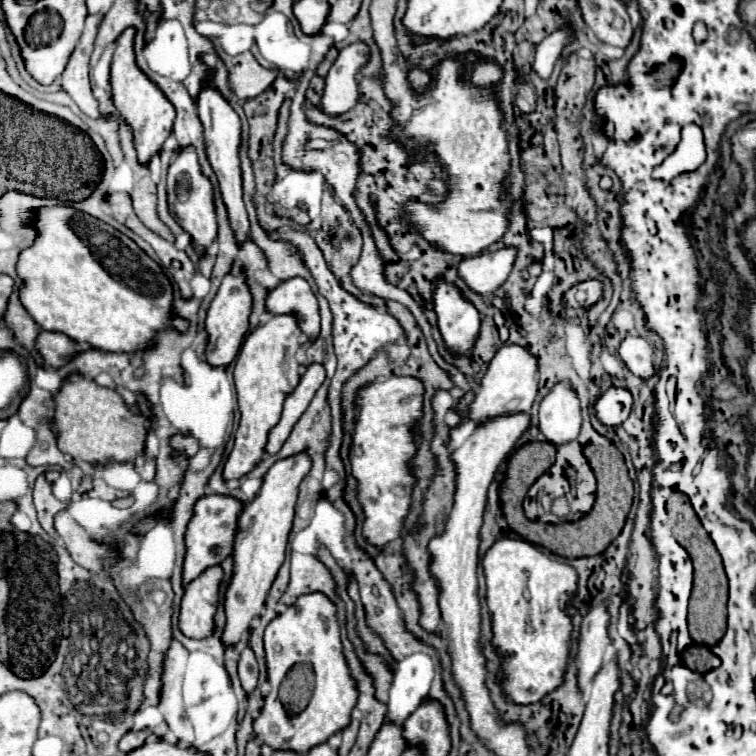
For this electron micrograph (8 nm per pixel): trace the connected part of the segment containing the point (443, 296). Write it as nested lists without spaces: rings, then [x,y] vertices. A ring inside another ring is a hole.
[[[444,276],[434,280],[432,298],[446,348],[454,354],[470,352],[480,330],[480,312],[476,306],[456,284],[450,284]]]

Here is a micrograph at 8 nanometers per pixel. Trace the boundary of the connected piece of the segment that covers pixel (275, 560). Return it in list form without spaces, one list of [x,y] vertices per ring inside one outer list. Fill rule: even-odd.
[[[298,452],[294,456],[278,460],[266,472],[260,492],[250,504],[246,504],[238,520],[240,528],[234,540],[234,576],[226,590],[226,602],[224,602],[226,630],[222,634],[222,640],[226,646],[236,644],[242,638],[246,638],[250,620],[262,612],[262,604],[284,560],[284,550],[286,550],[288,534],[292,528],[300,482],[310,472],[310,468],[312,468],[312,458],[308,456],[308,452]]]

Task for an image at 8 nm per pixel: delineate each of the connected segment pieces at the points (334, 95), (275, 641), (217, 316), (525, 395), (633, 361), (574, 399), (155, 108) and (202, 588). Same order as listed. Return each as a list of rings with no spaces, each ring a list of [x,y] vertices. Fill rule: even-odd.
[[[364,42],[346,46],[336,58],[326,76],[322,110],[330,116],[340,116],[358,104],[360,92],[356,76],[370,62],[370,48]]]
[[[304,594],[292,606],[288,606],[286,612],[278,614],[264,632],[264,648],[272,692],[266,696],[260,716],[254,720],[254,732],[264,744],[276,750],[294,750],[298,754],[304,754],[312,746],[326,742],[334,732],[350,724],[350,712],[358,702],[358,682],[352,678],[348,660],[342,652],[344,648],[336,604],[326,594]],[[294,664],[310,664],[316,672],[314,694],[306,710],[302,710],[300,714],[288,712],[278,694],[280,682]]]
[[[240,270],[238,274],[234,272],[228,272],[218,288],[218,294],[214,296],[212,304],[210,304],[210,310],[208,310],[208,316],[206,316],[206,330],[208,330],[208,348],[206,348],[206,360],[208,364],[214,364],[214,366],[228,366],[240,346],[242,346],[242,340],[248,332],[248,316],[252,312],[252,292],[248,288],[248,278],[246,278],[246,272]]]
[[[520,344],[502,346],[492,358],[486,376],[476,388],[476,400],[468,406],[468,418],[484,420],[506,412],[528,412],[538,394],[538,358]]]
[[[628,336],[618,348],[620,358],[630,368],[632,374],[648,380],[654,376],[654,346],[640,338],[640,336]]]
[[[558,382],[540,402],[540,432],[548,442],[562,446],[574,440],[582,426],[580,400],[568,382]]]
[[[126,28],[122,36],[118,38],[118,48],[112,56],[112,68],[110,68],[110,84],[116,108],[120,114],[130,122],[134,132],[134,146],[138,152],[138,160],[150,162],[150,158],[162,150],[164,140],[168,138],[174,122],[174,106],[164,96],[164,92],[138,68],[136,54],[134,54],[134,34],[136,28]]]
[[[214,566],[186,586],[178,622],[188,638],[208,638],[214,634],[214,616],[218,610],[222,580],[224,570]]]

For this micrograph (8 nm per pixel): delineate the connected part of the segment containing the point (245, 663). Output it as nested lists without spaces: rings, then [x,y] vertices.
[[[248,646],[242,650],[240,662],[238,662],[238,674],[240,674],[240,682],[242,682],[244,692],[252,694],[256,688],[256,682],[258,682],[258,664],[256,664],[254,652]]]

